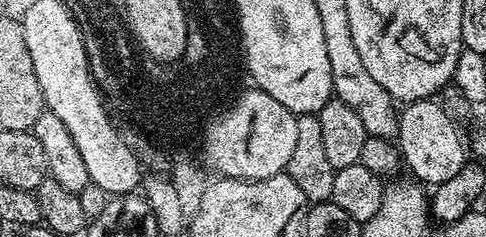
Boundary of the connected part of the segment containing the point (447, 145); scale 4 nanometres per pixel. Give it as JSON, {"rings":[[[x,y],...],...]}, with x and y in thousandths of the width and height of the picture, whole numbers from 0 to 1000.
{"rings":[[[891,414],[844,430],[823,468],[813,591],[831,705],[837,700],[846,717],[848,734],[844,738],[856,764],[879,785],[893,785],[928,759],[944,726],[944,713],[957,700],[961,679],[961,624],[955,586],[947,582],[936,523],[918,464]]]}

